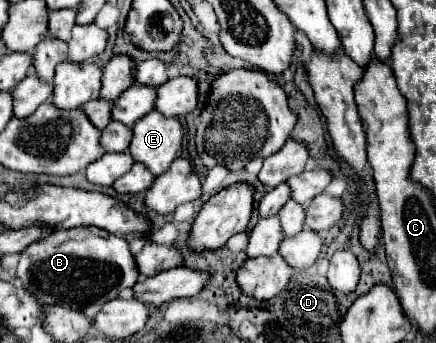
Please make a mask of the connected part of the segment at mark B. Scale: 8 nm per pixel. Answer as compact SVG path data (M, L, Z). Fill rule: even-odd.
M99 228L55 230L45 240L31 244L17 264L17 280L33 292L37 300L77 310L117 298L121 290L133 288L137 278L139 268L129 250L127 238L107 234Z

